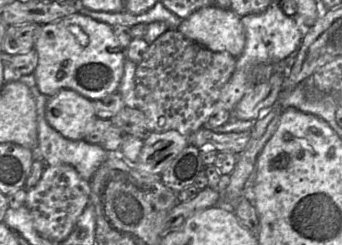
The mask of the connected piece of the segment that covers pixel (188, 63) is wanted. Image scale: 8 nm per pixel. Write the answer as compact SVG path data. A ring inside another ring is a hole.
M169 29L148 46L135 72L137 108L146 117L150 132L176 130L189 136L202 128L219 99L222 87L236 68L236 58L228 52L213 52L185 37L177 29Z

